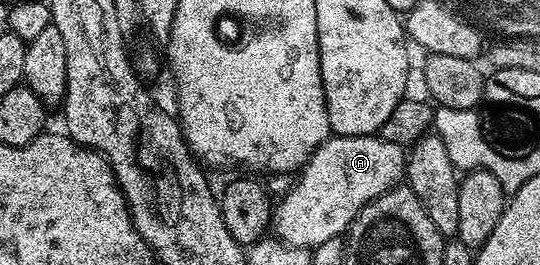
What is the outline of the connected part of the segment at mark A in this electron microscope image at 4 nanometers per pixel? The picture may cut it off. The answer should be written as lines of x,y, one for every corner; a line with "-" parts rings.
331,136
311,154
311,158
306,166
302,167
299,176
299,183
295,182
282,195
283,203
280,206
278,203
277,230
279,226
279,233
277,234
282,241
290,243
291,246
314,248
325,244
325,240
346,235
355,219
370,202
396,189
404,181
405,150
404,147
387,142
378,136
353,136
352,138

